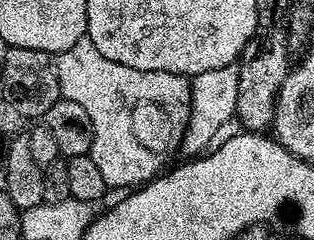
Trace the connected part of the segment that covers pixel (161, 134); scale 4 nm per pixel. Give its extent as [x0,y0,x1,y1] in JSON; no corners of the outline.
[55,36,191,188]

